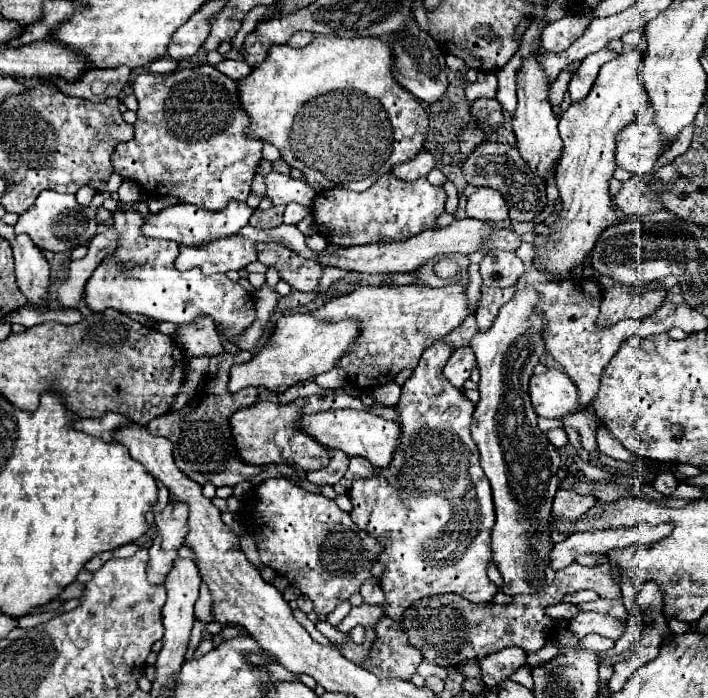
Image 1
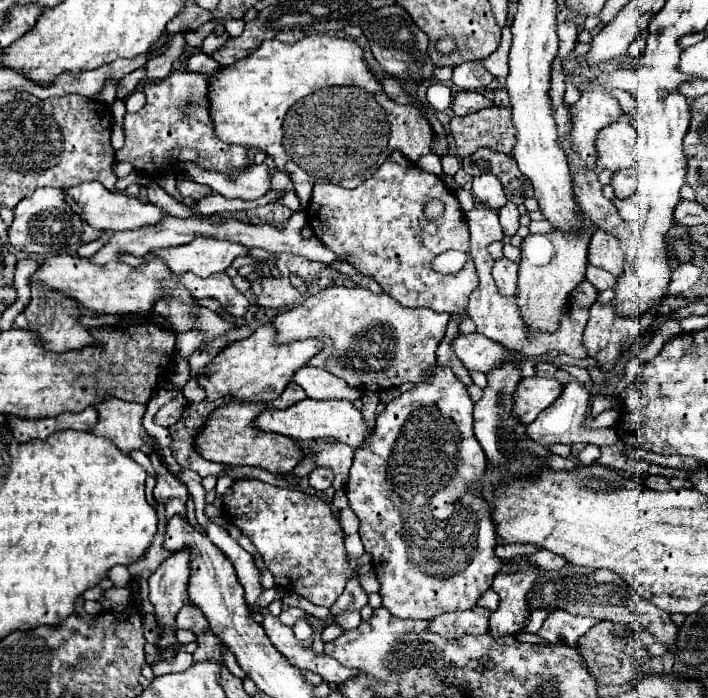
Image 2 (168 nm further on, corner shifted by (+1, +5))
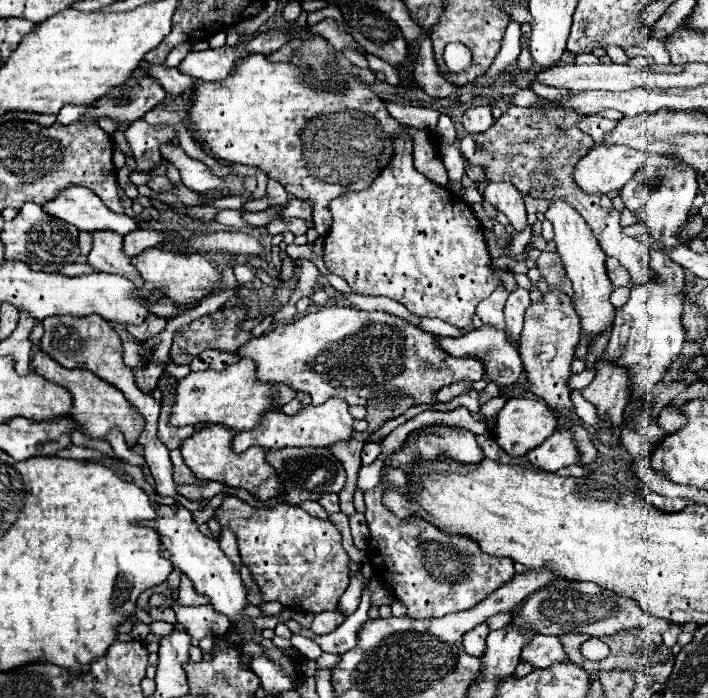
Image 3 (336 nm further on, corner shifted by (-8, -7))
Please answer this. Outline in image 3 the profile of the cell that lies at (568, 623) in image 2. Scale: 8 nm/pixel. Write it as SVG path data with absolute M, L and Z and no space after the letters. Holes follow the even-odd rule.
M536 634L522 648L520 660L532 664L532 668L536 668L536 670L544 670L544 668L550 668L558 662L566 662L568 656L566 656L566 652L564 652L564 648L556 636Z

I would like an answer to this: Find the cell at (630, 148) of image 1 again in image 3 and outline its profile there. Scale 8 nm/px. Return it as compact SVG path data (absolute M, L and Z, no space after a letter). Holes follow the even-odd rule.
M594 146L582 160L578 160L576 168L574 168L574 180L578 184L580 190L584 190L586 194L608 194L608 192L618 192L622 190L622 186L634 176L634 172L638 172L644 164L652 164L652 166L666 166L670 160L662 158L662 156L652 156L646 154L642 150L634 150L628 146Z

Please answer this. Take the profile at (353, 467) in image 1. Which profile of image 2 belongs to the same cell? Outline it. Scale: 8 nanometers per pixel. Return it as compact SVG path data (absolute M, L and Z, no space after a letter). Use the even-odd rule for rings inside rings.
M297 442L303 452L313 452L315 458L317 458L317 466L329 466L333 468L335 472L335 482L333 482L333 488L335 490L343 490L345 484L347 484L347 478L349 478L349 470L351 470L351 464L353 464L353 448L343 444L343 442L333 442L333 444L327 444L327 442Z

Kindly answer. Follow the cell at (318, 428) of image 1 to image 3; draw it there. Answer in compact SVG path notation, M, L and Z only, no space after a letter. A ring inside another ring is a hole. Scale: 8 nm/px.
M330 398L320 406L310 404L308 408L302 408L294 416L286 416L280 410L268 410L264 416L260 416L260 422L246 432L238 432L232 440L234 452L246 452L250 446L260 446L266 450L272 448L286 448L286 446L320 446L330 448L342 440L348 440L352 436L352 424L354 418L348 412L348 404L340 398Z

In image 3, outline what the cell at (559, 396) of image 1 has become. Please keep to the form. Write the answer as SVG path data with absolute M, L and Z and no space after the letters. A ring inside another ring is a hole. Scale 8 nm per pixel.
M510 398L506 406L496 416L494 426L494 440L500 448L504 448L506 454L520 458L526 456L532 448L540 446L548 436L552 436L556 430L556 418L550 408L546 408L544 400L540 398Z

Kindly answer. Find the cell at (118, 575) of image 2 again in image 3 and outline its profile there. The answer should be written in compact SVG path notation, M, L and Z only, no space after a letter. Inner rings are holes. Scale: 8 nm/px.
M149 608L148 614L155 621L165 621L171 624L177 622L175 612L170 608Z

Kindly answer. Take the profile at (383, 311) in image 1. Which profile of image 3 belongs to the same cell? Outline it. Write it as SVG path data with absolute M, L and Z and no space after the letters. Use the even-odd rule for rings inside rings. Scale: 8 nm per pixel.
M330 306L318 312L306 314L304 318L288 324L276 326L272 332L262 334L258 338L250 338L246 344L238 348L238 358L250 358L256 364L256 378L260 382L286 384L296 392L308 392L312 396L312 404L322 404L330 396L340 398L346 404L366 404L372 392L408 392L408 396L416 396L418 404L434 404L434 394L460 380L476 382L482 380L484 368L478 362L466 362L462 358L454 358L440 350L434 344L434 338L416 328L414 324L386 314L386 312L362 312L356 308Z

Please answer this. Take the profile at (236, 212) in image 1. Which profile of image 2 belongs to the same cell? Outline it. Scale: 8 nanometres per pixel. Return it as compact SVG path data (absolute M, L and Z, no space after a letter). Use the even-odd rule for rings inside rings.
M85 182L85 184L73 186L65 190L65 196L67 196L67 204L71 204L71 208L79 216L83 216L87 224L101 228L101 230L137 230L145 226L157 226L167 216L163 208L151 202L141 202L123 192L111 192L103 188L103 184L97 184L97 182Z

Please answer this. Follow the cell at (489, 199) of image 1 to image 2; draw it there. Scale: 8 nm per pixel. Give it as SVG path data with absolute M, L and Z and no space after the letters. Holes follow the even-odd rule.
M485 172L483 176L473 180L473 196L493 210L499 210L501 206L507 204L503 186L491 172Z

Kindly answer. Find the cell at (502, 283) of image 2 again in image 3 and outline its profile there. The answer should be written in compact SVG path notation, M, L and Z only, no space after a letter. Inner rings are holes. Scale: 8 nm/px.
M516 288L508 300L506 300L506 308L504 308L504 316L506 316L506 328L508 328L508 342L518 342L520 340L520 332L522 332L522 322L524 322L524 312L530 306L530 296L524 288Z

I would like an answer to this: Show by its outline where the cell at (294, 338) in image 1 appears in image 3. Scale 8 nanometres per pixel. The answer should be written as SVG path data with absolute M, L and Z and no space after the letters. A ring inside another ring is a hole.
M242 358L236 364L228 366L222 372L204 370L190 372L186 378L180 378L174 384L174 406L168 416L170 426L196 426L196 424L222 424L234 432L250 430L258 424L264 410L272 410L270 390L274 384L256 382L256 366L252 360Z

